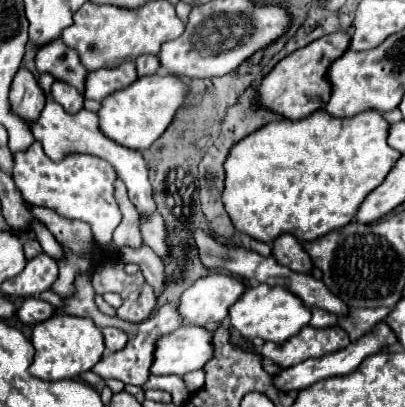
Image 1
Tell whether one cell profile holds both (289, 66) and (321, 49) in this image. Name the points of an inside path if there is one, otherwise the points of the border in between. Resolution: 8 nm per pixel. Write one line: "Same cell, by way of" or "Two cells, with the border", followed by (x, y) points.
Same cell, by way of (305, 59)

